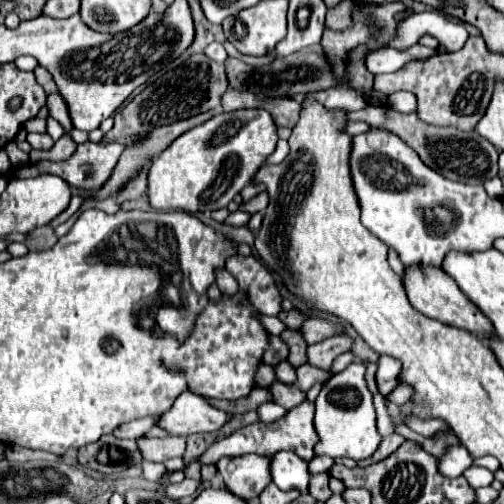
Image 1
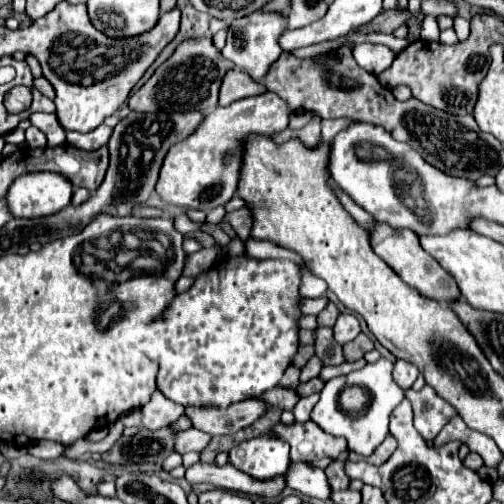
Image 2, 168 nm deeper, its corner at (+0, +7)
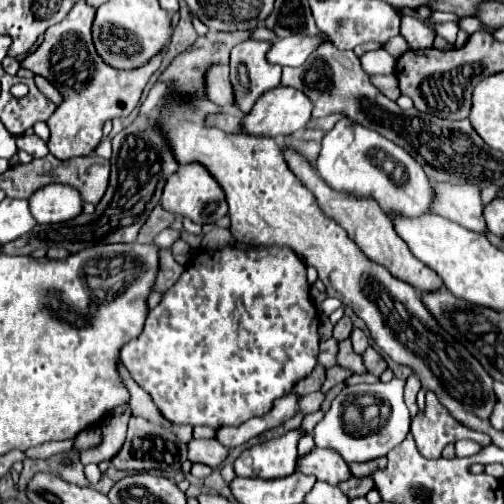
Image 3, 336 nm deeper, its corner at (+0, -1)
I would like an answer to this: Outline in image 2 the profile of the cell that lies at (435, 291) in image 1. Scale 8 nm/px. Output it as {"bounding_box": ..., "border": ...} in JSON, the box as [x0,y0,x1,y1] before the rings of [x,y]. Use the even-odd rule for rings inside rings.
{"bounding_box":[370,222,460,302],"border":[[[376,222],[374,232],[370,232],[370,240],[372,240],[372,248],[374,252],[388,262],[388,266],[412,288],[416,288],[422,296],[438,300],[438,302],[456,302],[460,298],[460,288],[456,286],[454,278],[420,246],[420,240],[414,232],[408,230],[394,230],[388,228],[388,224],[380,224]]]}

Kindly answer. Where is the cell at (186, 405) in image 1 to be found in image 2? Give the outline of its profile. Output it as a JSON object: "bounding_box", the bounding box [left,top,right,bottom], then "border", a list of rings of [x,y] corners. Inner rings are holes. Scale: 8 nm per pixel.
{"bounding_box":[184,400,268,436],"border":[[[242,400],[226,408],[220,406],[186,406],[184,414],[192,420],[192,426],[212,436],[236,434],[264,414],[268,406],[260,400]]]}

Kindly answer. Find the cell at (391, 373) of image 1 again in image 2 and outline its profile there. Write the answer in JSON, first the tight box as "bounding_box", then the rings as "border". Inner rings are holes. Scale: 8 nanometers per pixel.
{"bounding_box":[392,360,418,388],"border":[[[396,360],[394,362],[394,370],[392,370],[392,378],[396,380],[396,384],[400,388],[410,388],[412,382],[418,378],[418,368],[406,360]]]}

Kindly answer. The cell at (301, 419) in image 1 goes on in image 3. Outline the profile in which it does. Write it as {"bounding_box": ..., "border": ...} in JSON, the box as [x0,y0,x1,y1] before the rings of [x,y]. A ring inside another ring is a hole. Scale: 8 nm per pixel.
{"bounding_box":[298,448,352,486],"border":[[[314,448],[308,456],[304,456],[298,462],[298,466],[304,474],[316,476],[316,480],[328,482],[332,486],[338,486],[340,482],[344,482],[352,476],[348,464],[344,464],[344,460],[340,460],[340,456],[336,456],[336,452],[328,452],[322,448]]]}

